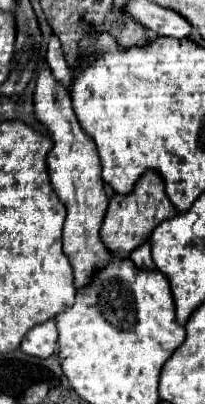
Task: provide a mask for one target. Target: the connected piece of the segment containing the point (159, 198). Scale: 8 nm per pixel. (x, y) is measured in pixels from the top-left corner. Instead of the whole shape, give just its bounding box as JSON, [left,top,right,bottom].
[101,172,177,256]

